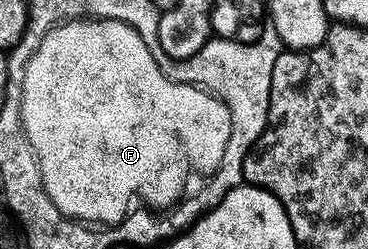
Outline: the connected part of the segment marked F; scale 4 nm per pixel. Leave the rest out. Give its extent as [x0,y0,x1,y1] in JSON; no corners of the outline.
[21,18,232,224]

